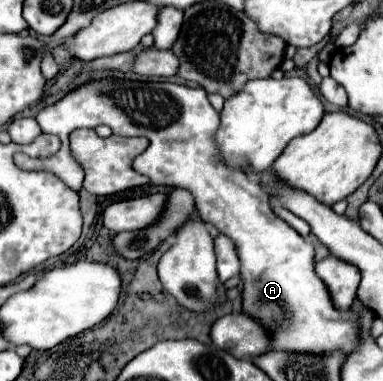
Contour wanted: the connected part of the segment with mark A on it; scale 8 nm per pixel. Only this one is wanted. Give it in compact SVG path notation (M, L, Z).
M102 78L74 88L56 104L42 108L36 120L46 134L60 136L62 148L52 158L22 164L22 168L54 172L72 190L82 188L84 170L70 152L70 132L106 124L118 136L146 136L150 146L136 156L134 168L148 176L152 184L188 188L198 202L200 218L236 242L244 280L242 308L270 330L274 336L272 350L324 356L332 350L350 354L356 348L356 316L352 310L340 312L334 308L328 290L314 272L314 246L272 212L270 196L258 182L220 160L220 150L214 142L220 116L208 102L204 88Z

